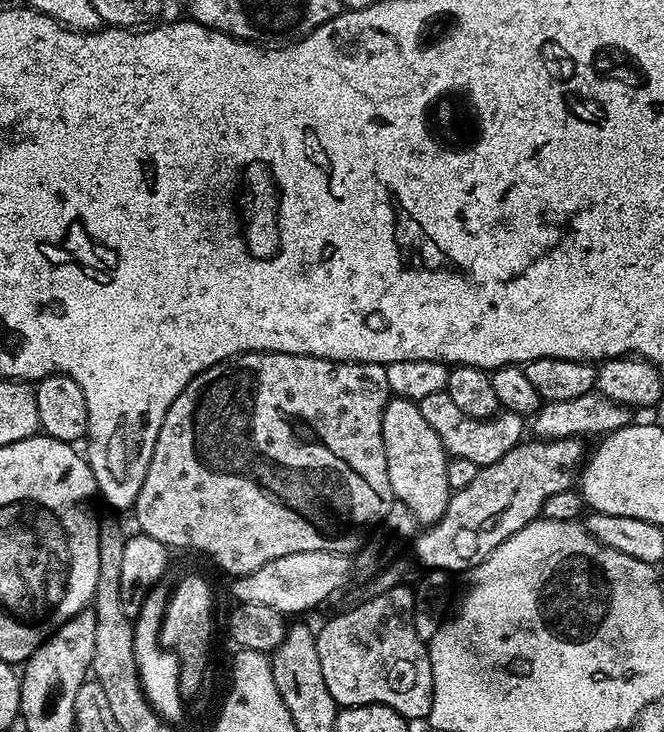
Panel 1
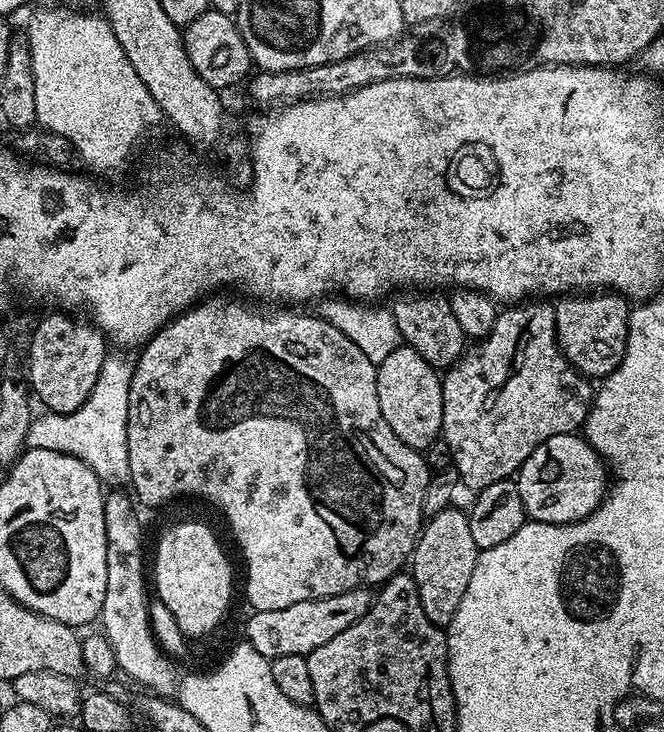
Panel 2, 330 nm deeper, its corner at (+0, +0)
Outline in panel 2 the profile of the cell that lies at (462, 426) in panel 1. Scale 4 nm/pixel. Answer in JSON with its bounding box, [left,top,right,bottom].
[440,302,594,482]

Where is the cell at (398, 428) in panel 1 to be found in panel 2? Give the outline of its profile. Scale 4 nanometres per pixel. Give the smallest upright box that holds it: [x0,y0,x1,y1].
[377,346,442,450]

